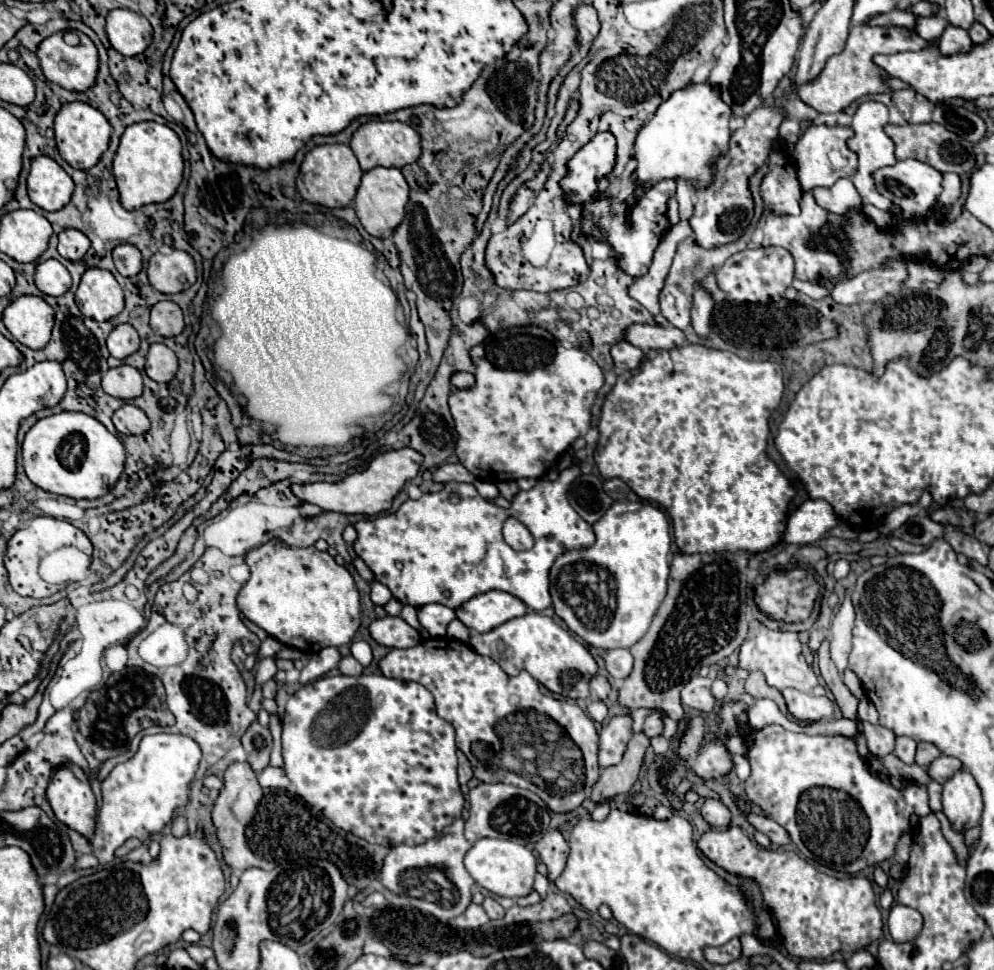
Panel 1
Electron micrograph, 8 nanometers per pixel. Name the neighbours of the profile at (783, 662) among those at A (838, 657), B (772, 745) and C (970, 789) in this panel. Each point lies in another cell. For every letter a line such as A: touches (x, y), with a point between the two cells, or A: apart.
A: apart
B: apart
C: apart

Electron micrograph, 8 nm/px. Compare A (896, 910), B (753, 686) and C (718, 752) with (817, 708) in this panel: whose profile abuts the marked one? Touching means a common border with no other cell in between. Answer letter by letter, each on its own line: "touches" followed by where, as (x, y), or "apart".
A: apart
B: touches (784, 700)
C: apart

